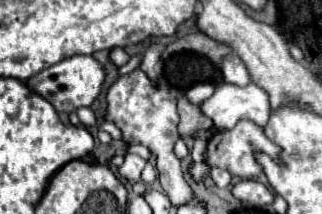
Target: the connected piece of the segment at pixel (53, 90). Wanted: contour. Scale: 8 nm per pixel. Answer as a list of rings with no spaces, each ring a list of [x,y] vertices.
[[[73,55],[73,57],[67,57],[65,61],[59,61],[57,65],[51,65],[49,69],[43,69],[41,73],[33,75],[31,79],[27,79],[27,85],[35,93],[45,97],[57,109],[57,113],[71,113],[79,107],[89,107],[97,99],[103,79],[105,79],[105,73],[91,55]]]

